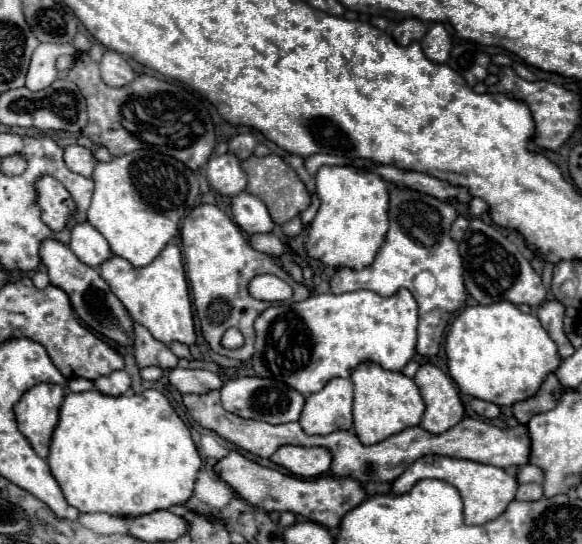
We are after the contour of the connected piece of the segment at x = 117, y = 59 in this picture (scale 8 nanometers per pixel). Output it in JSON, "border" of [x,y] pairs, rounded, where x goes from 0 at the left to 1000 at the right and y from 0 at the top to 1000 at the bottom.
{"border":[[[196,94],[179,97],[179,105],[172,112],[172,131],[175,131],[175,145],[189,160],[220,156],[234,142],[223,116],[206,97],[196,97]]]}

